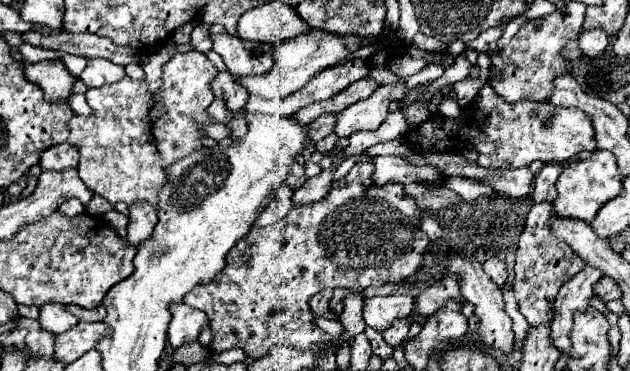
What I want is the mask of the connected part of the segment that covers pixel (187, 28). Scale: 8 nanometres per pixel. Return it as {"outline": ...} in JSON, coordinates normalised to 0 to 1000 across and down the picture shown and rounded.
{"outline":[[[298,59],[298,65],[286,70],[286,75],[276,86],[276,113],[279,113],[279,119],[298,119],[298,113],[302,113],[302,86],[305,86],[308,65],[311,65],[311,59]]]}

